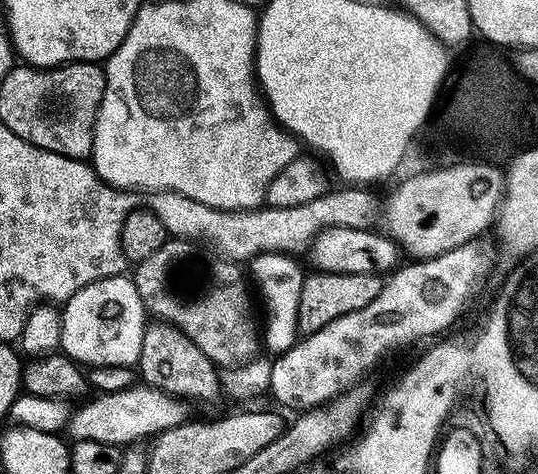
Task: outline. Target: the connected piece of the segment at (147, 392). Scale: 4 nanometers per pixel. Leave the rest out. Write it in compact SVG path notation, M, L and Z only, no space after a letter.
M133 385L118 393L100 393L95 397L97 399L92 399L71 412L66 431L77 442L90 440L113 445L132 445L137 441L144 441L140 439L147 440L166 429L177 427L189 418L188 411L184 408L187 406L181 400L175 395L159 391L157 387Z

